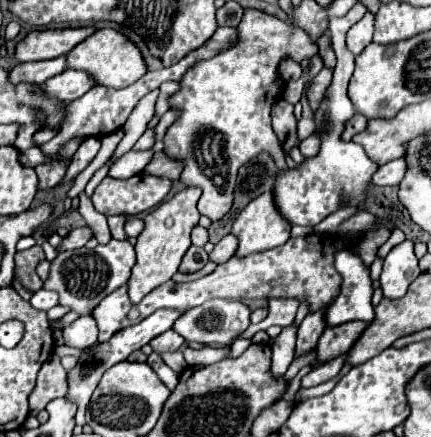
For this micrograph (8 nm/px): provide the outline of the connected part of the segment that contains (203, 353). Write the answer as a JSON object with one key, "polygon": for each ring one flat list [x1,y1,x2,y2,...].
{"polygon":[[184,343,180,349,184,355,185,361,189,366,206,366,208,364,212,364,214,362,227,358,230,352,230,347,218,349,211,347,192,349,189,348,186,343]]}

